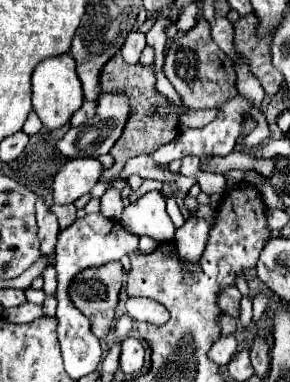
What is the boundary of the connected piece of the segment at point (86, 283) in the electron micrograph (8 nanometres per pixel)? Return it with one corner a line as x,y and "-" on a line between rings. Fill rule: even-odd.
118,261
100,265
100,267
92,267
88,271
80,271
80,275
76,275
76,279
72,279
72,287
68,287
68,295
74,303
74,307
88,317
88,321
92,323
92,333
98,339
106,339
112,329
120,287
122,287
122,265

